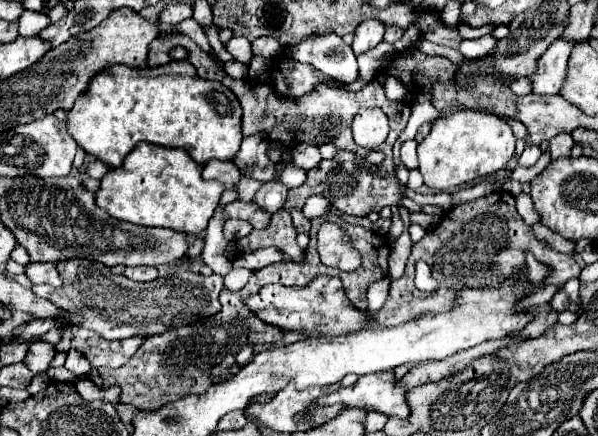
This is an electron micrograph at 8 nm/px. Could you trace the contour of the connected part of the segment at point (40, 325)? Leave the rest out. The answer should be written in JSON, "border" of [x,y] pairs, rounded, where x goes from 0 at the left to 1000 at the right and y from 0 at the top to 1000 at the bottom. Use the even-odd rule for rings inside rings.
{"border":[[[50,734],[43,757],[37,761],[33,780],[50,780],[54,771],[67,771],[67,766],[77,766],[84,752],[90,752],[94,739],[90,734]]]}

